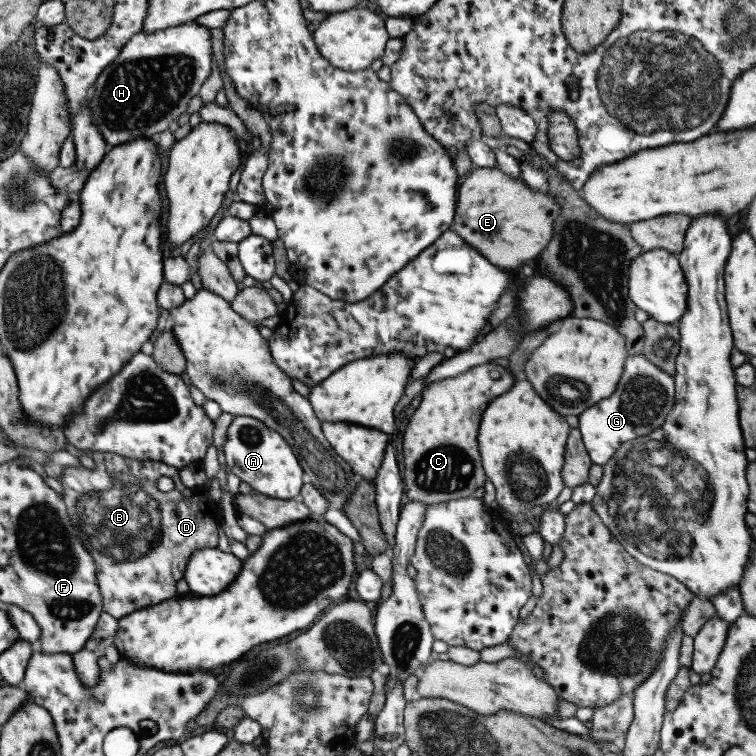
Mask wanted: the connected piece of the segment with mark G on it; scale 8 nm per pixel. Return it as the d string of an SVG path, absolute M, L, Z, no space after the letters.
M641 353L627 355L615 392L577 415L576 430L581 435L590 462L602 467L623 442L655 431L663 424L666 414L674 406L674 395L672 376L661 372Z

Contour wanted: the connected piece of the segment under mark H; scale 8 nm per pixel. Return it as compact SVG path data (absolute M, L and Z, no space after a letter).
M195 22L159 30L153 34L139 32L121 47L115 60L99 73L94 87L89 93L88 109L91 123L109 147L134 138L156 138L157 134L167 129L170 122L179 114L185 113L189 100L194 98L209 76L212 48L209 30Z

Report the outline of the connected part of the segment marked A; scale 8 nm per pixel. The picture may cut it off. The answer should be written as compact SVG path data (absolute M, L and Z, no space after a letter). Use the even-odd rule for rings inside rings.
M232 417L225 432L222 451L225 455L226 473L231 473L241 482L246 482L256 493L282 500L291 500L299 496L303 472L292 448L281 435L269 430L256 418Z

